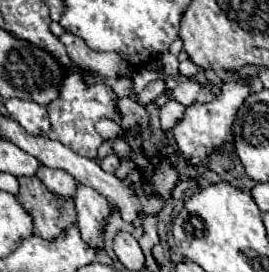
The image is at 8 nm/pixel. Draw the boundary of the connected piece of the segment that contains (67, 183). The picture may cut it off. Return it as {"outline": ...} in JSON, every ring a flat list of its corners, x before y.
{"outline":[[41,166,37,172,37,178,49,188,49,192,65,198,73,198,75,194,75,178,69,176,65,170,53,170,47,166]]}

